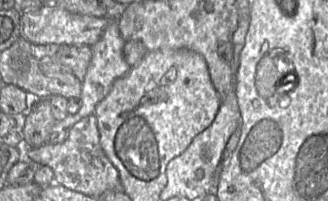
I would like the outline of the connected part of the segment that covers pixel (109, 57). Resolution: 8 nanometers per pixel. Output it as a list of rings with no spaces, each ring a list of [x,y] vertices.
[[[111,20],[100,40],[91,46],[92,58],[88,66],[81,89],[81,107],[75,114],[68,114],[63,120],[57,121],[52,131],[69,130],[75,123],[94,114],[96,105],[110,92],[113,83],[125,76],[131,69],[123,56],[125,41],[121,36],[118,20]]]

